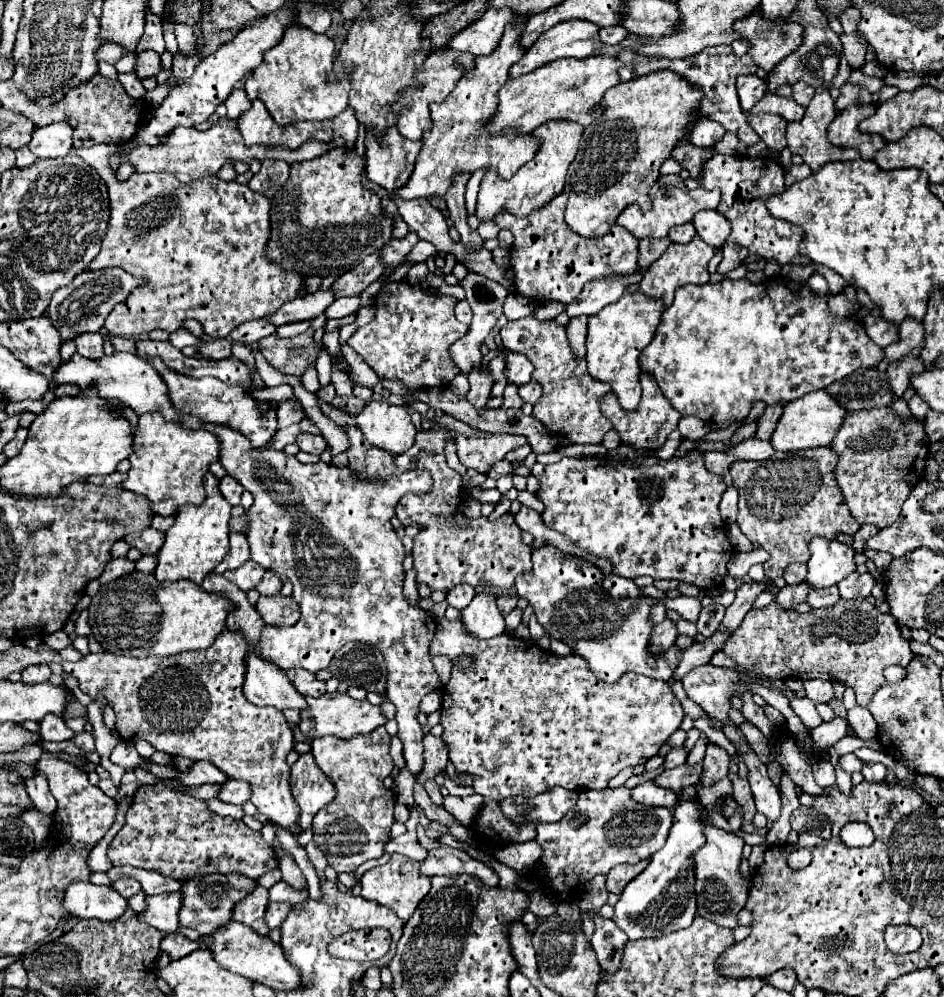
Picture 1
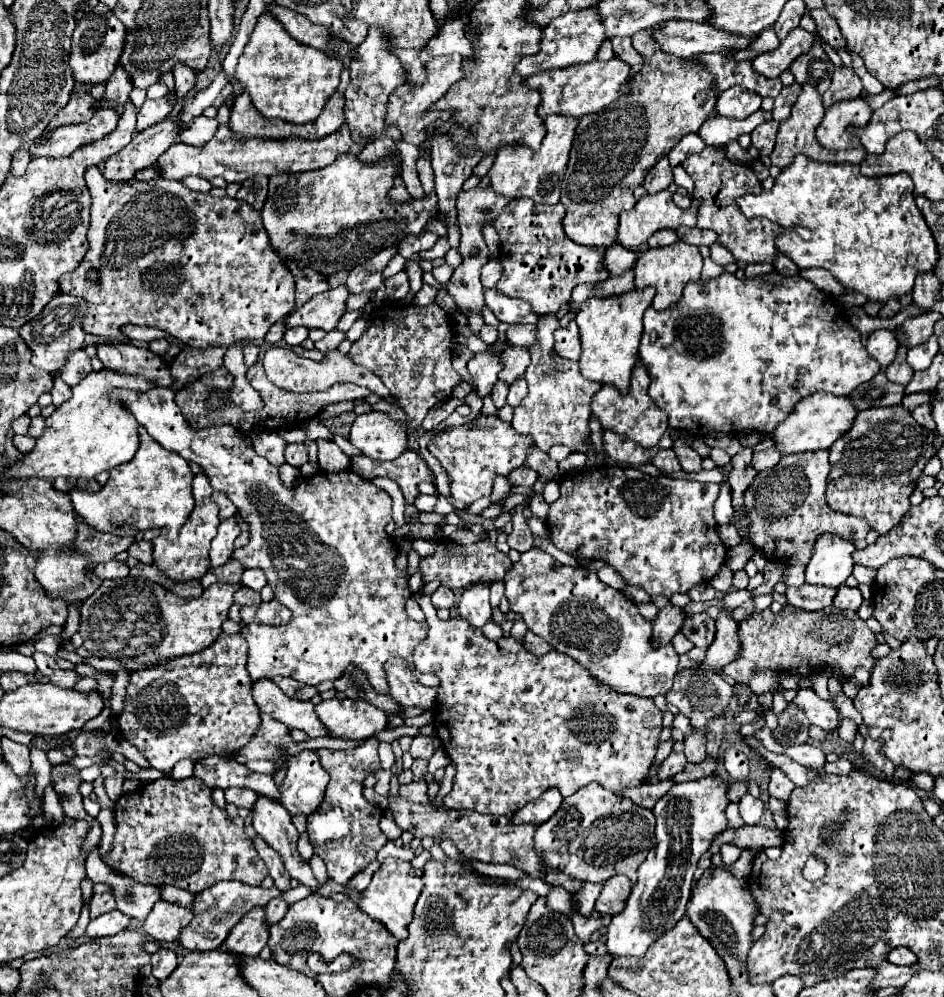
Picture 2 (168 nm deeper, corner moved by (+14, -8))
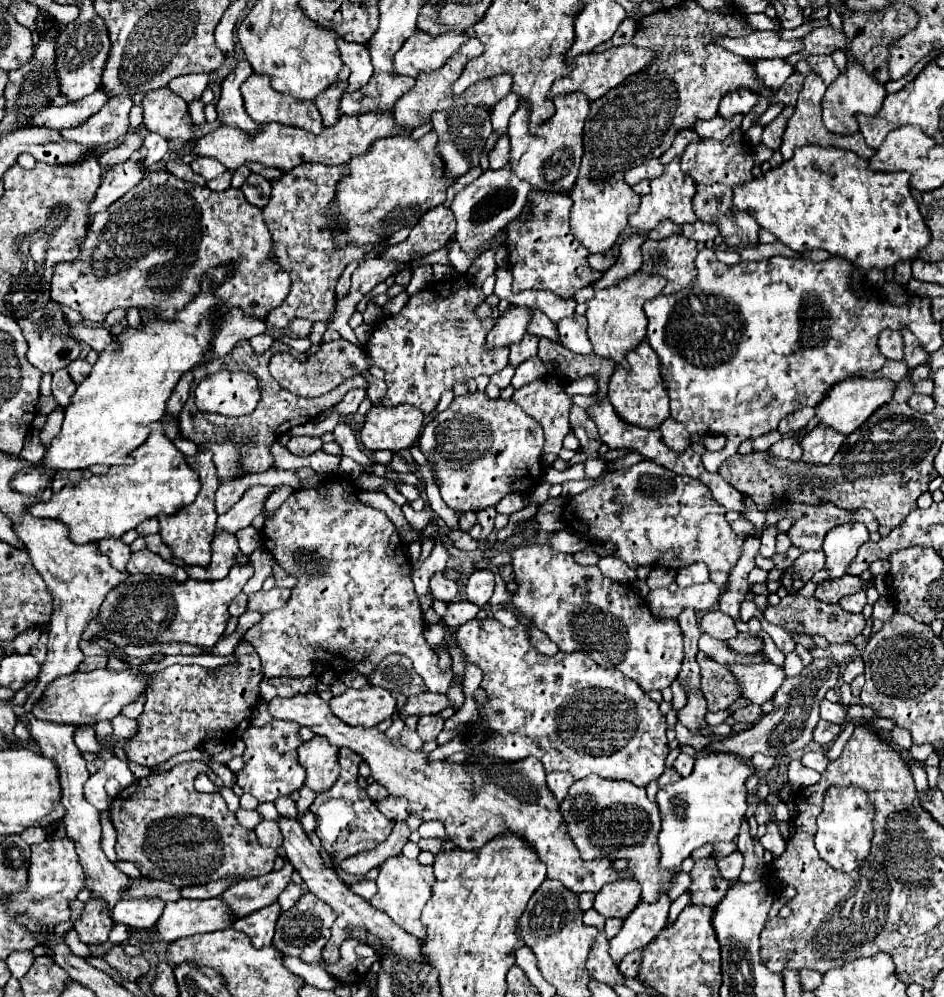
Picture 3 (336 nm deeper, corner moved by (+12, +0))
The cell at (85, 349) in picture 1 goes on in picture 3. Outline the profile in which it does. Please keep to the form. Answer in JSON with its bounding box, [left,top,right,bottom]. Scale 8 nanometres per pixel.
[67,358,91,384]

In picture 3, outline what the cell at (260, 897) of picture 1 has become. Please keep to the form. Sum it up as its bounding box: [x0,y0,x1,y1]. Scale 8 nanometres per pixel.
[233,902,281,948]

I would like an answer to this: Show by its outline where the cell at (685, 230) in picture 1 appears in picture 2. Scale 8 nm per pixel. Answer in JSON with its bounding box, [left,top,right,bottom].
[647,230,679,248]

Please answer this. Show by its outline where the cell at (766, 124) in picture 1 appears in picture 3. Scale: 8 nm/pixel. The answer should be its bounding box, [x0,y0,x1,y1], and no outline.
[761,106,795,150]

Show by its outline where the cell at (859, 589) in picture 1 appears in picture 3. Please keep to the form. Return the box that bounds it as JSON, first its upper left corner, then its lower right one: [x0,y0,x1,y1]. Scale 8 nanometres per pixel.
[839,590,867,612]

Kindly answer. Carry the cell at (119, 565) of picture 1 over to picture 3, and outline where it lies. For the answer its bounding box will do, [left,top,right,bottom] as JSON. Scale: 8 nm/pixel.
[99,538,131,572]

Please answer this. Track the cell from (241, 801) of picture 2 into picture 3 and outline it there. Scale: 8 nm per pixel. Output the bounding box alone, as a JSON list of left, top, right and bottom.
[237,720,305,802]

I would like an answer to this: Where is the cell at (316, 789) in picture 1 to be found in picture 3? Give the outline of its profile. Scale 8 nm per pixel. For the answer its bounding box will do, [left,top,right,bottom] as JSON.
[299,736,339,794]

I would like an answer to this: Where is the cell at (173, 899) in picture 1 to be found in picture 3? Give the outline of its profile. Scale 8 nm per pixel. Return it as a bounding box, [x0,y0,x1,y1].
[155,898,235,942]

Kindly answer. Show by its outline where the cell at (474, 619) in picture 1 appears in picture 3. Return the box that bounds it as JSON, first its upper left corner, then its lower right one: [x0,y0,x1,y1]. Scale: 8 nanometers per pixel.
[465,570,495,608]

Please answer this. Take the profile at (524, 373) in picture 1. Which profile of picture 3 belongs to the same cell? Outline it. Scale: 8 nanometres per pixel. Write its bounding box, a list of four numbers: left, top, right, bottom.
[509,334,539,368]

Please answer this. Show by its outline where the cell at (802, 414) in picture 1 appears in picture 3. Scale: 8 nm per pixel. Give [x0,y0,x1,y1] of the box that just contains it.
[815,378,895,434]

